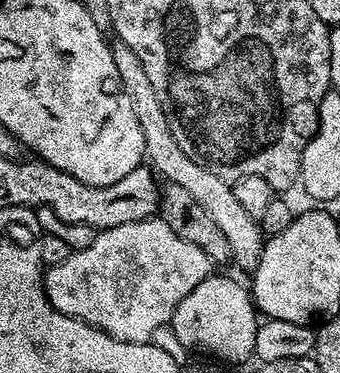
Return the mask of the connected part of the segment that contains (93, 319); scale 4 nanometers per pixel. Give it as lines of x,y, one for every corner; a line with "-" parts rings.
160,216
136,220
132,224
120,224
120,228
99,230
88,248
71,252
64,264
49,267
44,274
46,298
57,310
73,318
79,318
89,326
125,342
148,342
156,328
167,325
176,312
180,300
206,278
211,277
210,257
196,244
180,240
172,228

